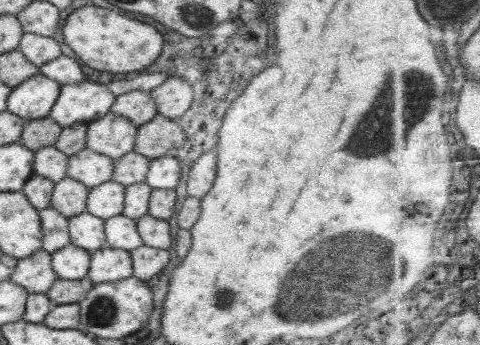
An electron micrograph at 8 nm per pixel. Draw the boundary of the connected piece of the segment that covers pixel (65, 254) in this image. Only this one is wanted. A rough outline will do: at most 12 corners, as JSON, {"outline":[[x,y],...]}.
{"outline":[[69,243],[51,256],[59,279],[88,276],[90,251]]}

